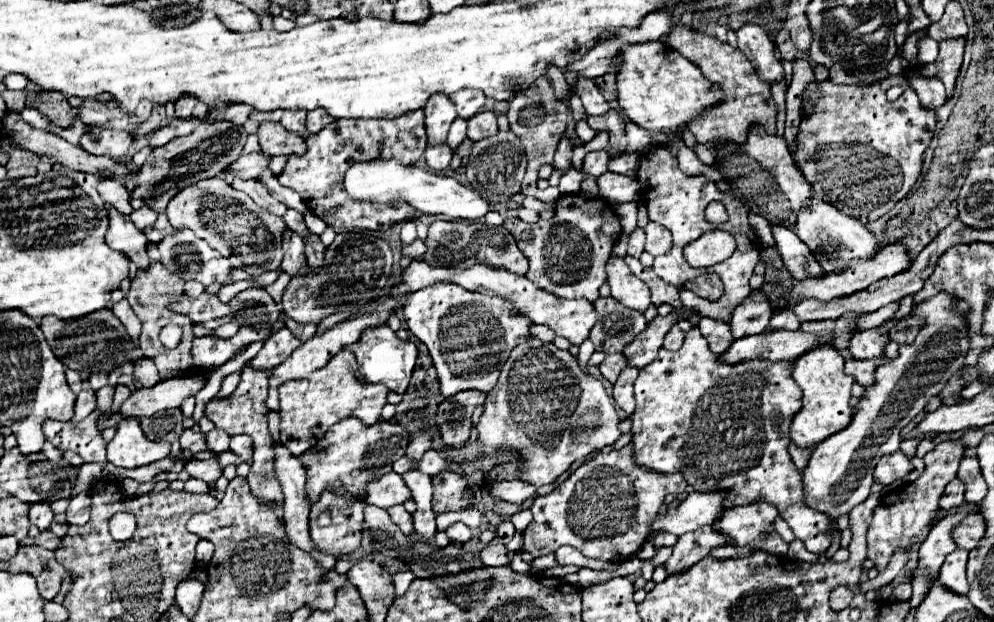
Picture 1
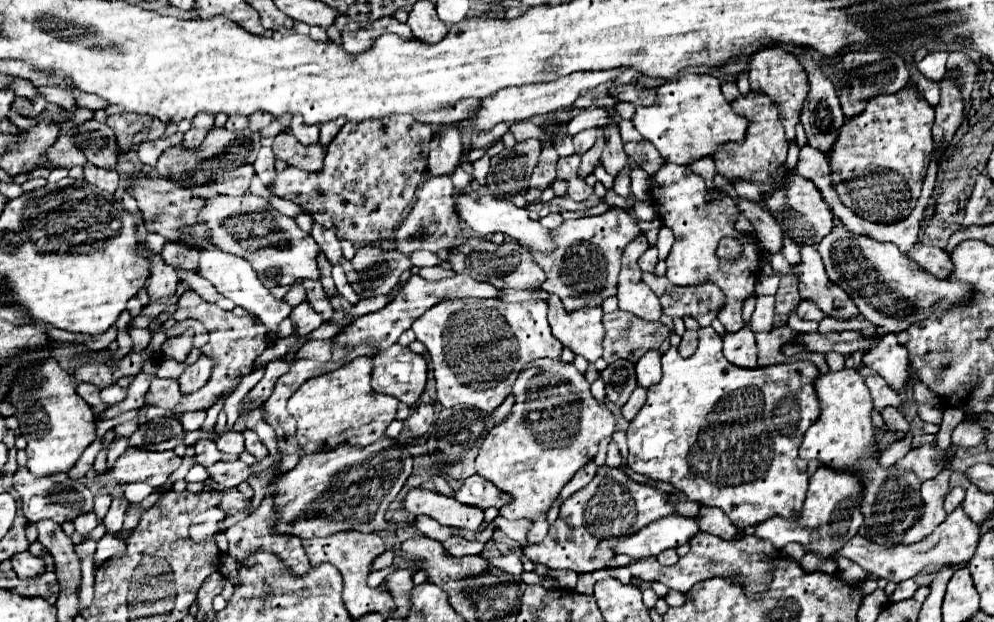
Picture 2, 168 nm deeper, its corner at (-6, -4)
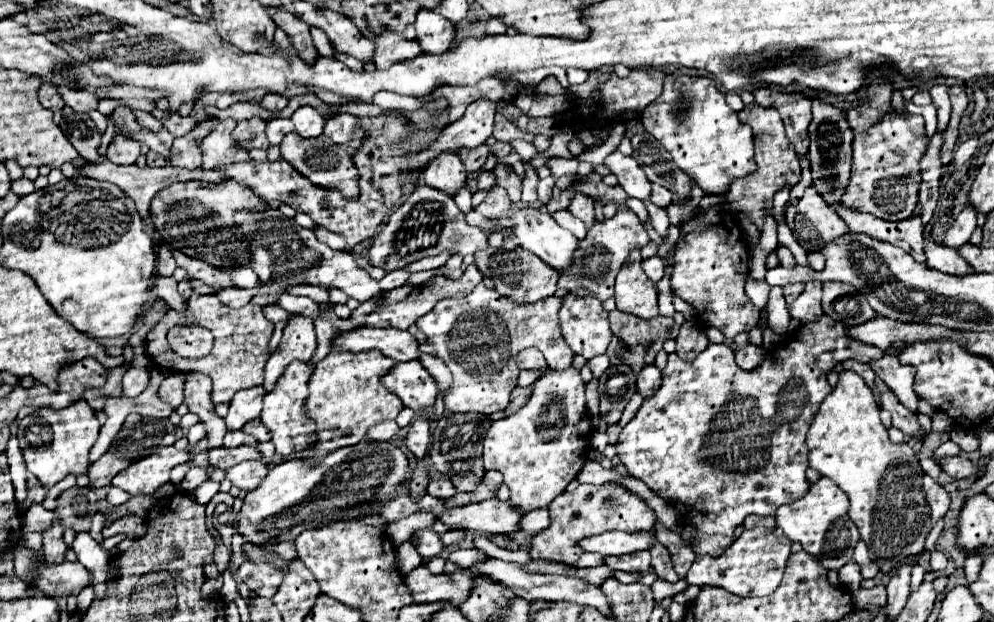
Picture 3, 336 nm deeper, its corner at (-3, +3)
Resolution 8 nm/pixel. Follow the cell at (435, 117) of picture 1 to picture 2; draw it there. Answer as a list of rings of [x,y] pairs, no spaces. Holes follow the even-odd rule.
[[[444,125],[434,133],[430,141],[430,155],[428,155],[428,171],[430,175],[448,173],[452,175],[460,165],[462,157],[462,141],[460,131],[454,125]]]

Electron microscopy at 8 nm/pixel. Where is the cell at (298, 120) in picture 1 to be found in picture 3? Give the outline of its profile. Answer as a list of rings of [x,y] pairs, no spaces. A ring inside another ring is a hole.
[[[301,106],[291,116],[291,122],[295,124],[297,134],[301,134],[303,138],[315,138],[323,132],[325,118],[317,110],[313,110],[311,106]]]

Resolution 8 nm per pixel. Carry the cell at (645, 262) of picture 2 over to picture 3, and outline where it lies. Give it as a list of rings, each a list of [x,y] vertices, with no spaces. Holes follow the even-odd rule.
[[[651,256],[651,258],[645,258],[641,262],[645,274],[653,280],[653,282],[659,282],[661,276],[663,276],[663,260],[659,256]]]

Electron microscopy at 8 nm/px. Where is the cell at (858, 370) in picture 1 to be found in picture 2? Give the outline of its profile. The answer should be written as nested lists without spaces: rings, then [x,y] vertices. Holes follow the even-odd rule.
[[[870,375],[866,377],[866,385],[874,397],[874,407],[878,413],[882,413],[886,407],[896,407],[896,409],[902,409],[902,399],[896,391],[892,391],[886,381],[878,375]]]

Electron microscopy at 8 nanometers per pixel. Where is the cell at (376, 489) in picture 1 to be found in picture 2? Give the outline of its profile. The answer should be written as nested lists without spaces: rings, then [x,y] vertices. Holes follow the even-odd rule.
[[[410,489],[406,509],[414,517],[428,515],[436,519],[440,525],[468,531],[476,531],[484,521],[484,509],[466,507],[458,503],[454,497],[446,497],[428,489]]]

